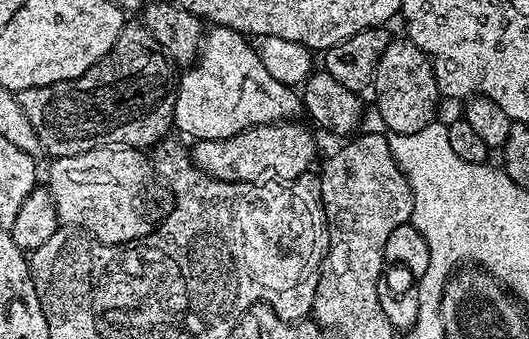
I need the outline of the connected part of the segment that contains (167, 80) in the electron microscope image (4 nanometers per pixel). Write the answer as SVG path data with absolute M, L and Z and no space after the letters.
M124 24L117 43L85 75L75 81L62 81L45 87L29 87L18 90L17 96L25 119L37 133L39 148L52 158L78 155L90 149L108 147L130 147L142 150L153 147L168 136L175 119L175 86L177 73L166 53L162 52L155 38L151 37L142 24Z

